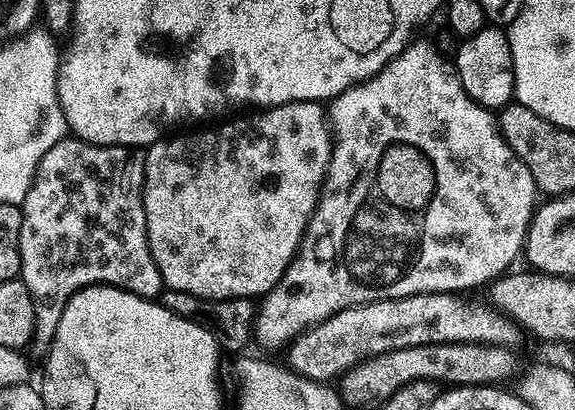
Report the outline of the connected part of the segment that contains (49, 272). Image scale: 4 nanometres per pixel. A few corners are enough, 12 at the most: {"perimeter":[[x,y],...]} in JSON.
{"perimeter":[[65,137],[22,204],[30,351],[83,287],[155,300],[143,150]]}

